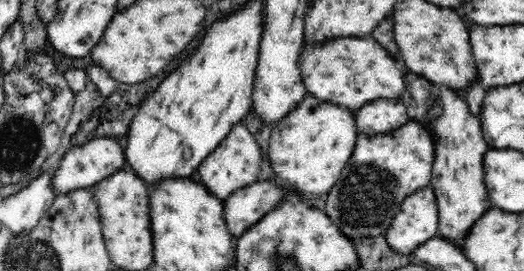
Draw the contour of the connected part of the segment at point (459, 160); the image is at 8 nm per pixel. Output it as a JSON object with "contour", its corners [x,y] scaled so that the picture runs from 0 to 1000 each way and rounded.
{"contour":[[[777,266],[775,328],[767,343],[767,373],[775,380],[777,421],[782,443],[794,443],[805,465],[817,472],[817,487],[828,509],[828,594],[823,653],[823,694],[828,701],[834,734],[838,786],[836,867],[851,886],[878,889],[897,860],[897,838],[939,764],[931,734],[931,705],[924,690],[924,616],[920,616],[926,565],[933,554],[933,535],[924,513],[918,443],[914,428],[901,424],[893,380],[882,365],[861,321],[851,314],[832,314],[813,288]]]}

